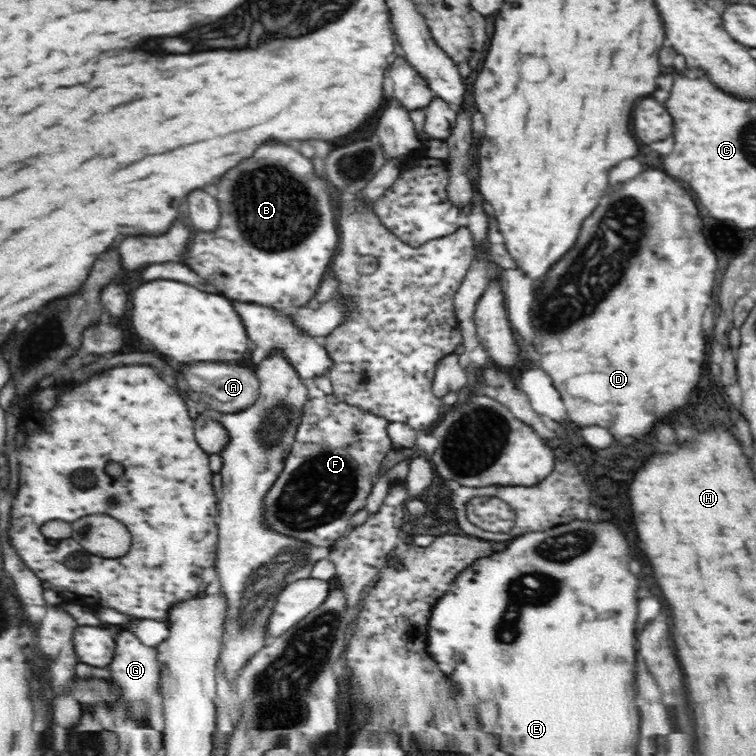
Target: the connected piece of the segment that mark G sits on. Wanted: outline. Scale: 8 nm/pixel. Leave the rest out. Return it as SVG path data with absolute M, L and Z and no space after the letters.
M122 630L118 636L116 636L116 656L114 656L114 662L110 666L113 681L117 682L118 686L122 688L124 696L123 700L130 705L131 718L138 720L144 720L149 718L150 706L152 702L158 698L158 684L161 680L161 668L158 662L157 647L144 646L141 640L138 640L132 632L128 630Z

